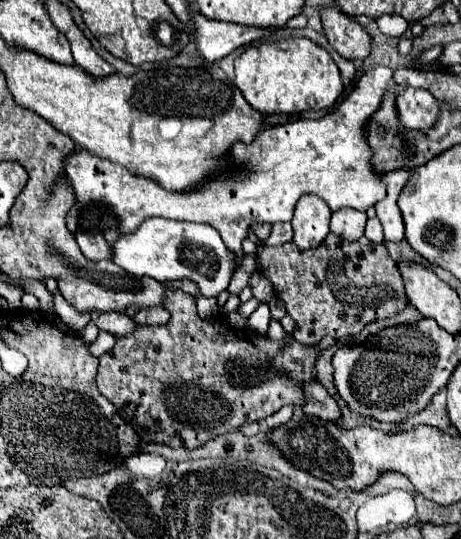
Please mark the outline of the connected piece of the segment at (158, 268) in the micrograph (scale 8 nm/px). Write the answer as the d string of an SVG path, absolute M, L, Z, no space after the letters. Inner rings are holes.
M147 218L135 234L121 234L111 246L113 262L135 276L151 276L159 282L189 278L197 282L203 296L219 296L237 268L235 252L227 250L227 244L219 232L209 224L179 222L167 218Z

